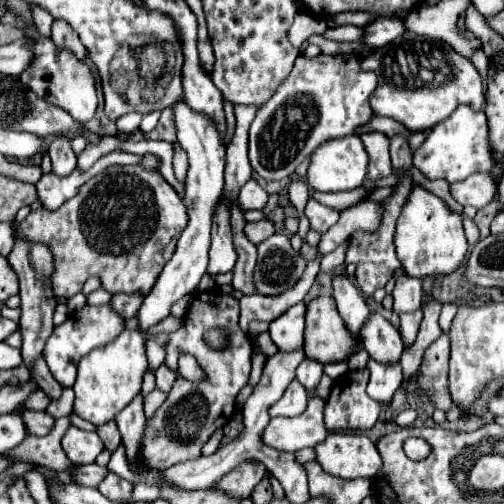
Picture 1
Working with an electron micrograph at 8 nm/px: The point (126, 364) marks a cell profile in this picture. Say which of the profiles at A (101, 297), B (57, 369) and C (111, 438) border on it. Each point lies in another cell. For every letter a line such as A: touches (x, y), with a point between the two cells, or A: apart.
A: apart
B: touches (90, 351)
C: touches (105, 423)

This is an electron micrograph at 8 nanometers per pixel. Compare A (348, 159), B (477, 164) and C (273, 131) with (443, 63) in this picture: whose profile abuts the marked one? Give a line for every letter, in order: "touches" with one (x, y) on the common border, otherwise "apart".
A: apart
B: touches (453, 112)
C: touches (375, 88)

